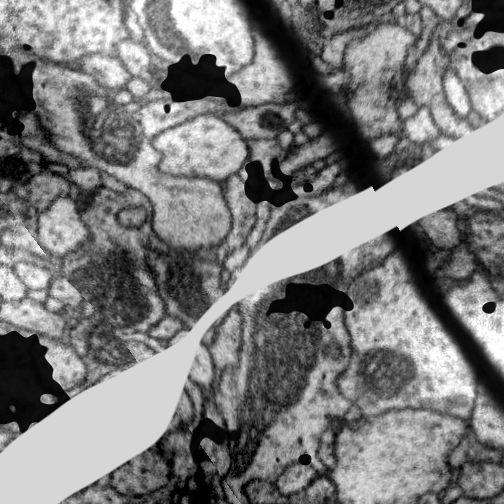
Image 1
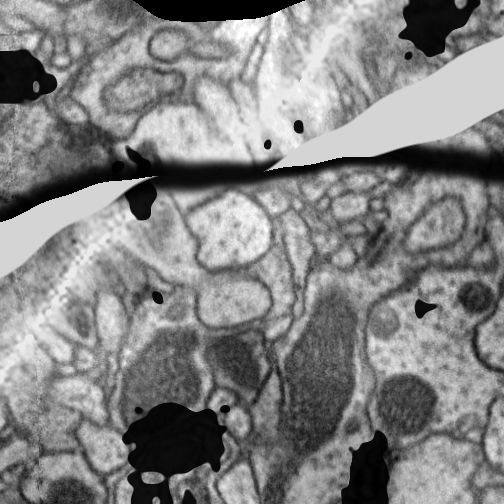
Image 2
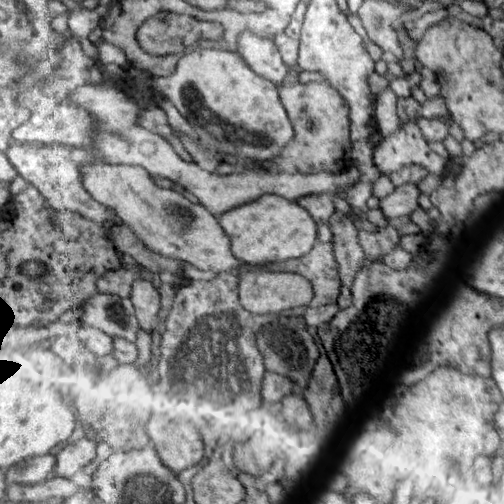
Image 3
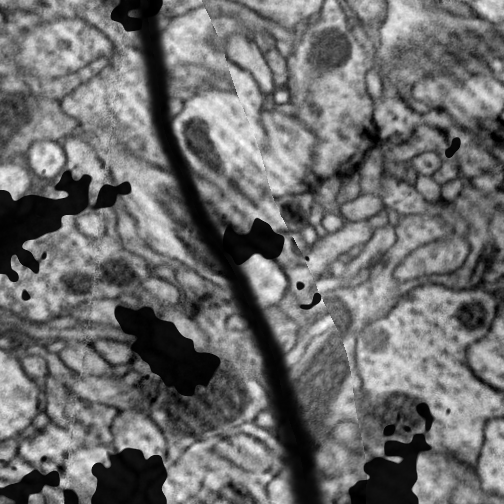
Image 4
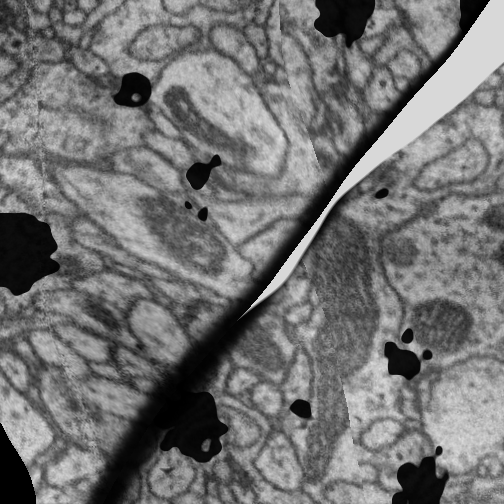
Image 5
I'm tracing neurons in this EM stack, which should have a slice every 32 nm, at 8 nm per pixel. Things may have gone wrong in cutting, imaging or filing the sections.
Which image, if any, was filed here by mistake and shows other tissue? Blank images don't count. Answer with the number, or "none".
none

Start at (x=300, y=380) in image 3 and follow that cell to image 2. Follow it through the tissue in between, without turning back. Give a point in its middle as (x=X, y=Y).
(x=241, y=364)

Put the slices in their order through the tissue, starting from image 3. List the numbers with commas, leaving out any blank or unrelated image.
3, 2, 5, 1, 4

